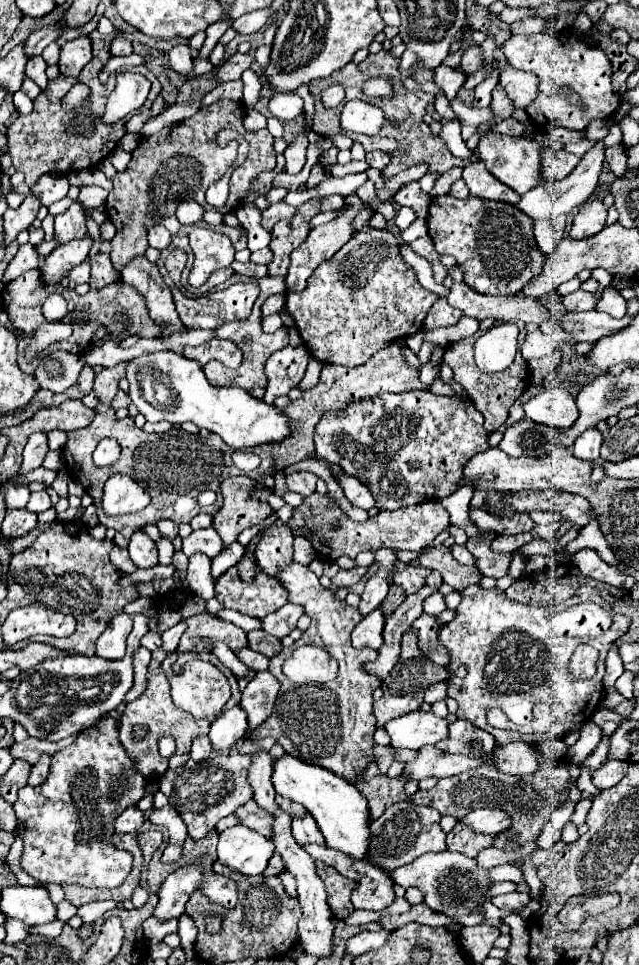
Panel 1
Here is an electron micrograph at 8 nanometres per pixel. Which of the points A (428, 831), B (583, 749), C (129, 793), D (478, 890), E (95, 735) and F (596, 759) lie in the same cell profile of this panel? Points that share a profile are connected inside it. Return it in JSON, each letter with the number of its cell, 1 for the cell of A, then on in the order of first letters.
{"A":1,"B":2,"C":3,"D":4,"E":3,"F":5}

